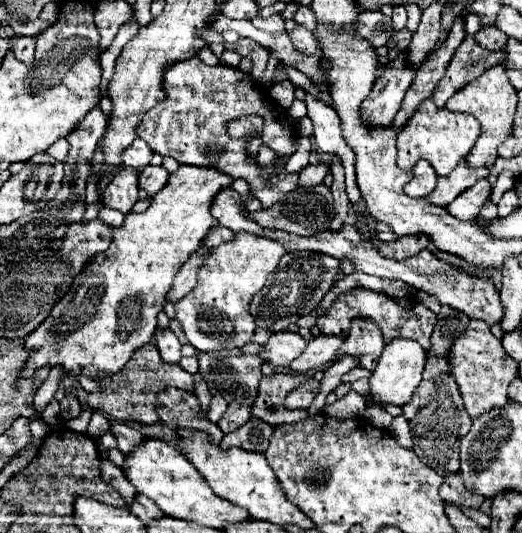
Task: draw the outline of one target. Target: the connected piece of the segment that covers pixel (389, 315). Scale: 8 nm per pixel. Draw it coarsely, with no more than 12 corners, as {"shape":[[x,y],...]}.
{"shape":[[352,288],[318,314],[320,334],[372,320],[384,344],[408,336],[432,350],[436,314],[414,296]]}

